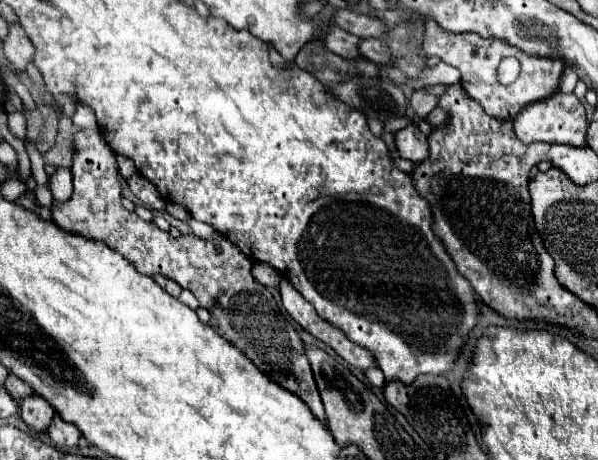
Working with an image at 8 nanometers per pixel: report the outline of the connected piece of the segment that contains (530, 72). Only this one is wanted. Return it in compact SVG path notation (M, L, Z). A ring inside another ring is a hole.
M435 20L425 22L421 48L425 56L439 56L443 62L455 66L461 72L461 86L465 88L465 92L475 102L479 102L489 116L495 116L499 120L513 120L527 104L555 94L559 78L563 74L563 62L557 58L535 58L501 40L483 40L477 34L445 32L443 28L437 26ZM507 56L515 56L521 62L521 76L513 84L503 86L497 80L497 68L499 62Z

